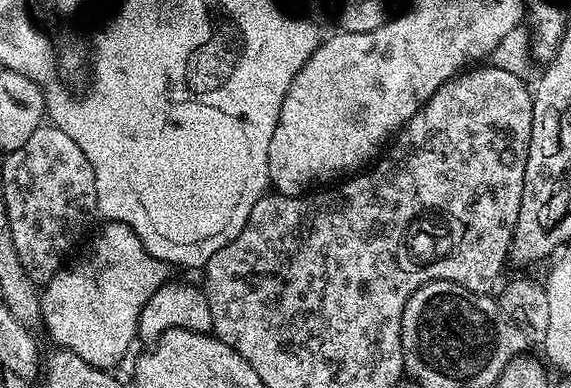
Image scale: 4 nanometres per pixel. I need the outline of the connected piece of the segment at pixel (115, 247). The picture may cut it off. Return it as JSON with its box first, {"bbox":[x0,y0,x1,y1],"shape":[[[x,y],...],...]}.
{"bbox":[40,224,169,368],"shape":[[[112,224],[96,238],[92,251],[85,262],[76,262],[72,267],[61,268],[43,287],[40,296],[40,317],[42,326],[48,329],[50,337],[61,350],[77,354],[91,366],[113,368],[124,358],[128,345],[138,338],[136,325],[140,319],[142,308],[150,296],[165,282],[169,281],[169,263],[160,262],[157,258],[144,251],[140,237],[126,226]]]}

